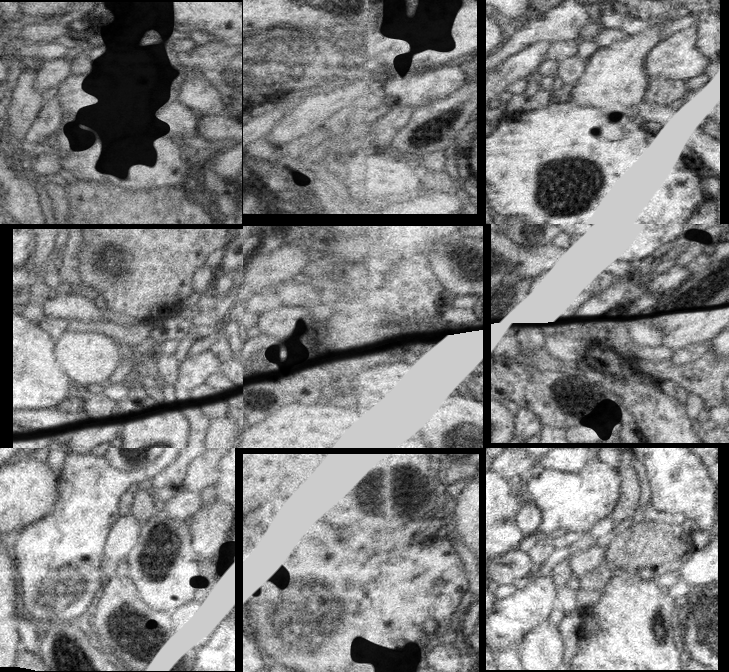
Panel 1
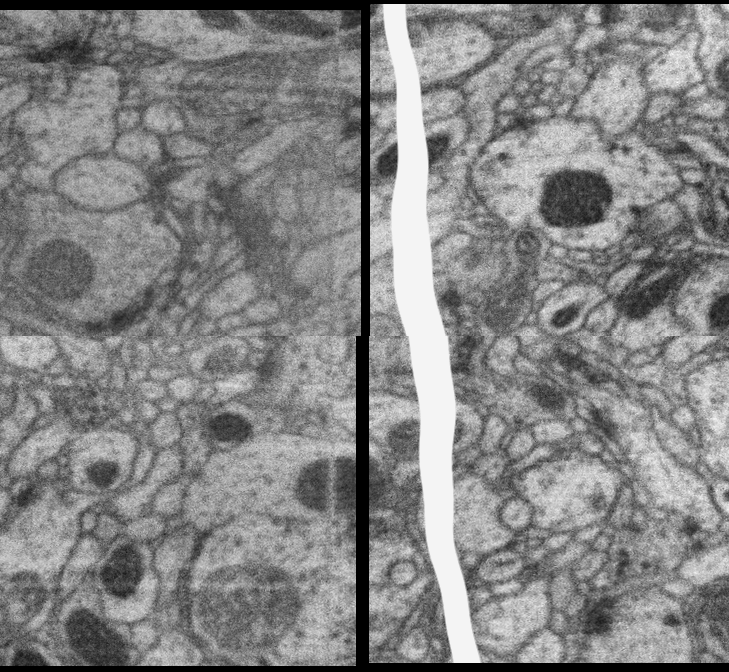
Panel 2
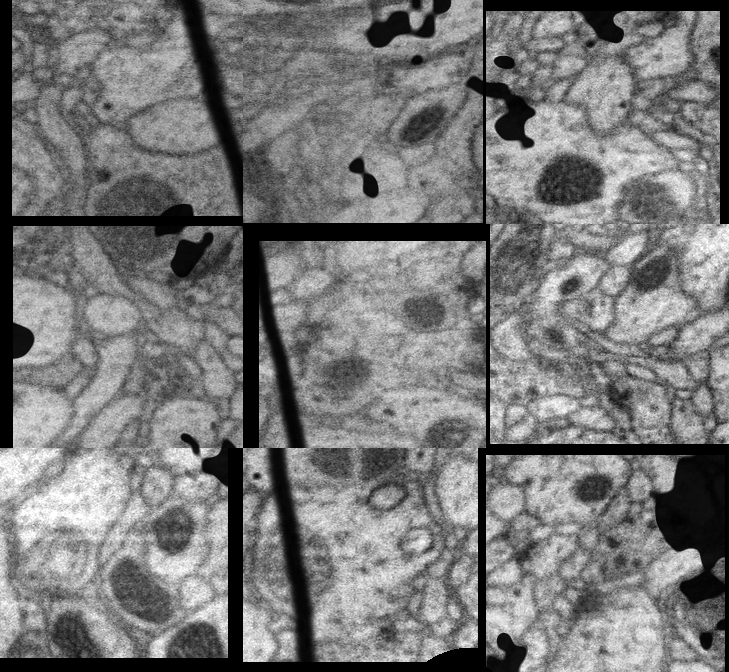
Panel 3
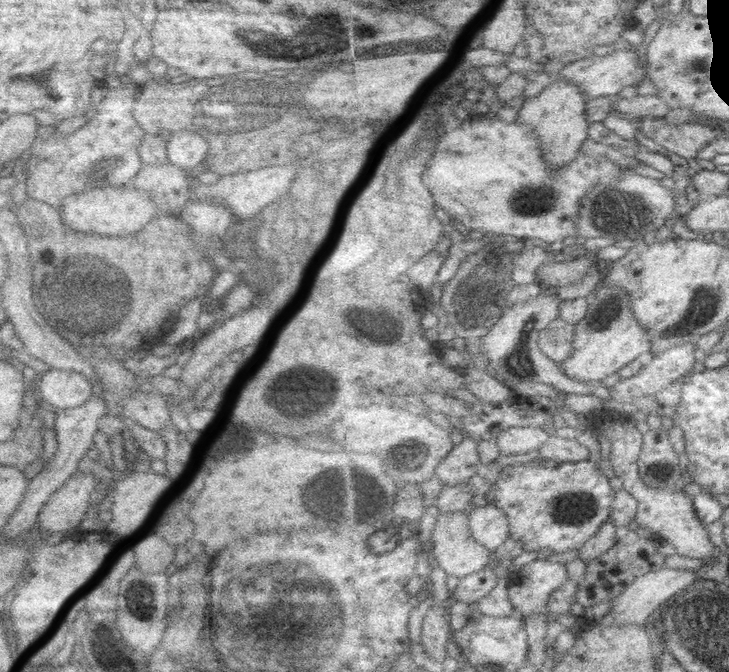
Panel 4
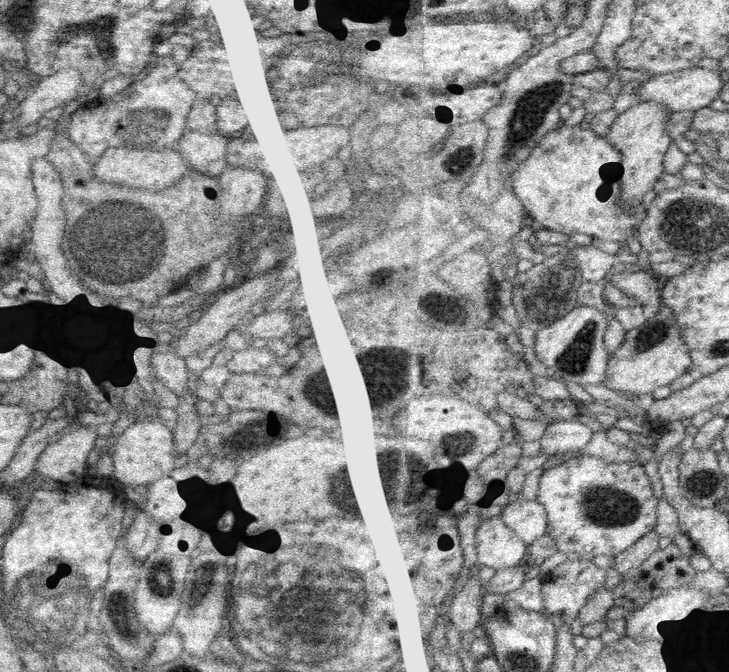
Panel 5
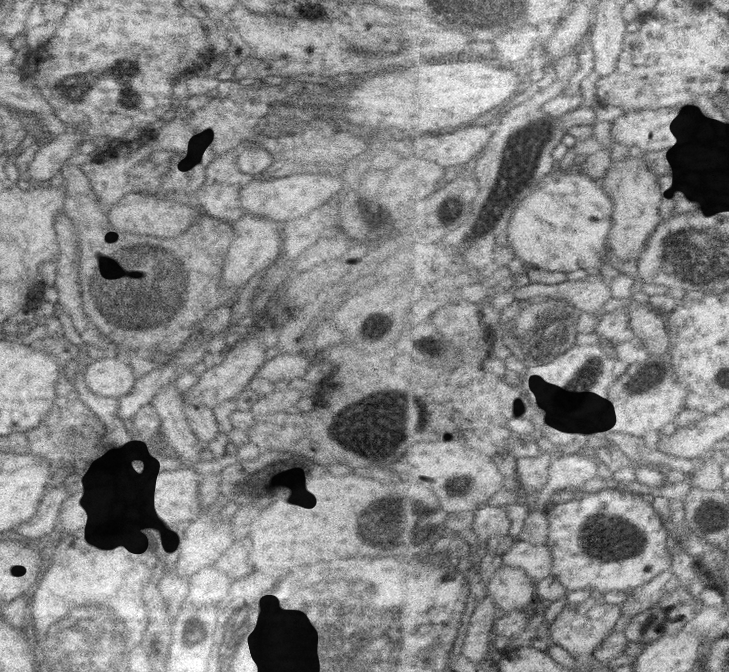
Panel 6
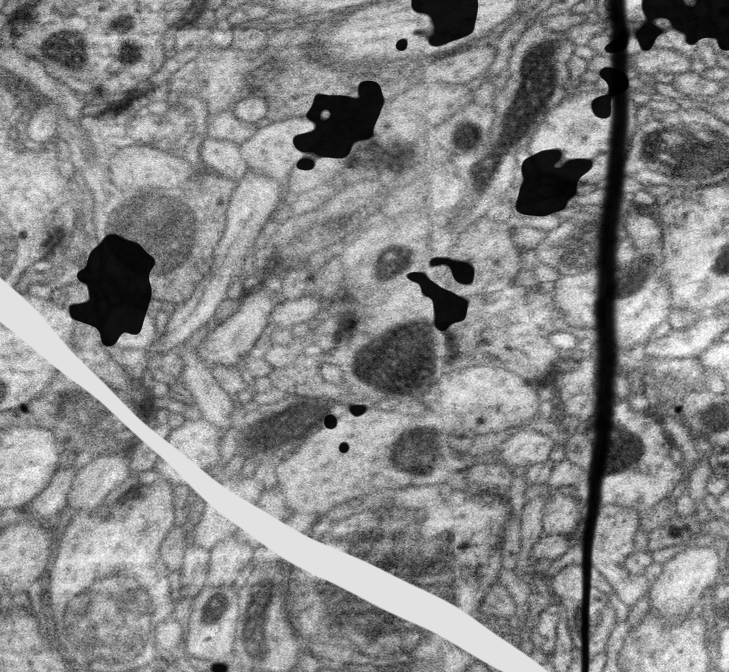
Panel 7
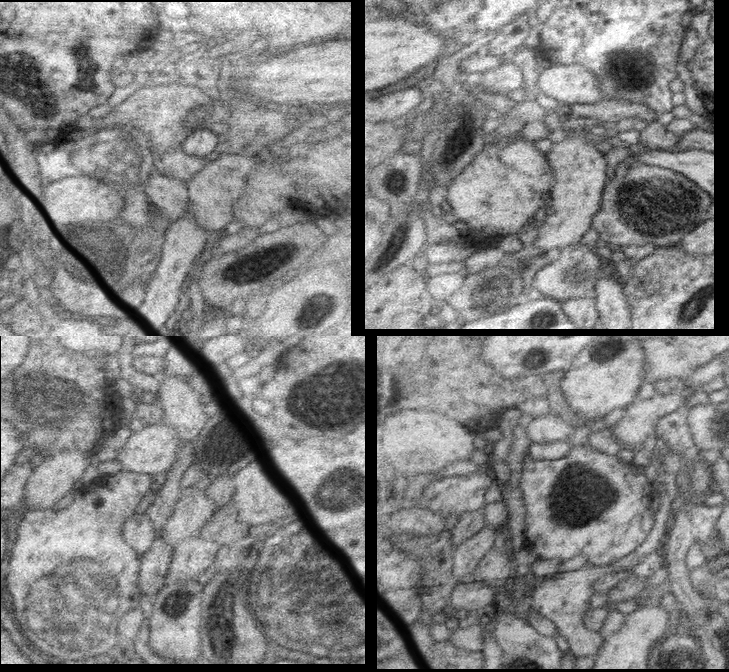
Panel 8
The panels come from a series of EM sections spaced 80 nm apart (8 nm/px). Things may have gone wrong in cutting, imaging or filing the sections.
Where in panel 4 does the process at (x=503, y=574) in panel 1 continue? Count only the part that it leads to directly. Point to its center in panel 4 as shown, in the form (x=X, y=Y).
(x=473, y=587)

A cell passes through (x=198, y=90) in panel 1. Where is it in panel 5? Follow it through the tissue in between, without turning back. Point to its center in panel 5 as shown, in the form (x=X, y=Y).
(x=232, y=115)

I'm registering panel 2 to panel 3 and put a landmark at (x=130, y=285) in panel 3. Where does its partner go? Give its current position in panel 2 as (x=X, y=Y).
(x=51, y=333)

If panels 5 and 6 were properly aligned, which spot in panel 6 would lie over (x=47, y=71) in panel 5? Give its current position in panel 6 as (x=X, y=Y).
(x=66, y=116)

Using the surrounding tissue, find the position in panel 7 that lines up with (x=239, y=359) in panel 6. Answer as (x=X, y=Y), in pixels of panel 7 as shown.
(x=253, y=303)

